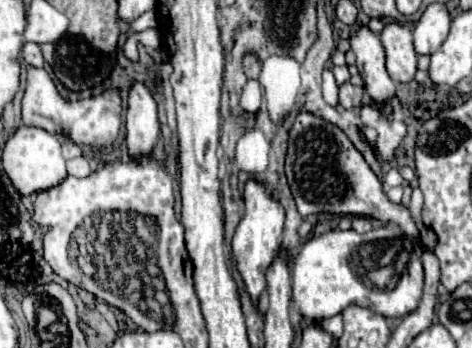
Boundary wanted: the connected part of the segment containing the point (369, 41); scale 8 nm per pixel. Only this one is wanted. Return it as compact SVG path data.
M358 26L358 30L350 36L350 46L356 54L356 66L364 78L370 98L374 102L388 102L396 88L384 66L386 52L380 36L374 34L368 26Z

